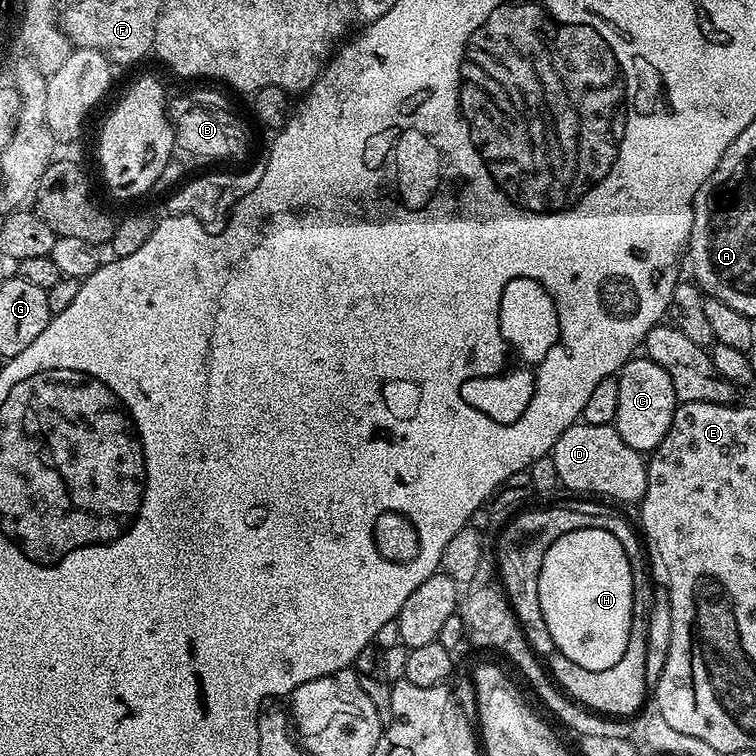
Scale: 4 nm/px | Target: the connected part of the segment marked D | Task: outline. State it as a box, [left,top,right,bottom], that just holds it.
[550,422,648,506]

